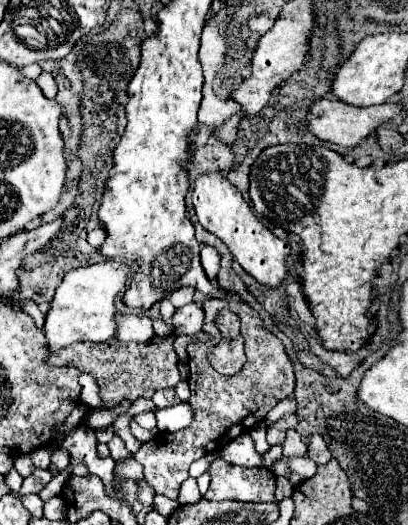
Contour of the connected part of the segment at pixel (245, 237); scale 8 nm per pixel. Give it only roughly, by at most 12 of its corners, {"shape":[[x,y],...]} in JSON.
{"shape":[[221,172],[193,186],[199,224],[261,284],[287,276],[275,238]]}

